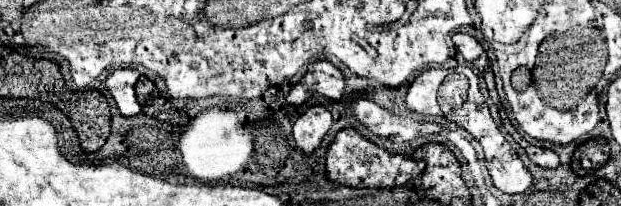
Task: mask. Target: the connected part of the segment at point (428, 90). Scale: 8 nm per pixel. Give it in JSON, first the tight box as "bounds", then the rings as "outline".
{"bounds":[406,68,448,116],"outline":[[[430,68],[430,70],[424,70],[420,76],[416,76],[408,88],[406,106],[420,114],[440,116],[440,106],[436,102],[436,90],[446,76],[448,76],[446,68]]]}

